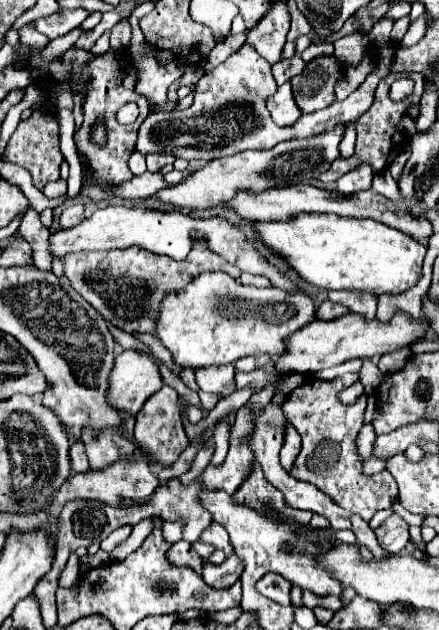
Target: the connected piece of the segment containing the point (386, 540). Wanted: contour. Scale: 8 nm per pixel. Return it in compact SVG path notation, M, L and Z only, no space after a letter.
M390 515L378 529L374 529L374 533L386 553L400 553L410 539L408 525L398 515Z

